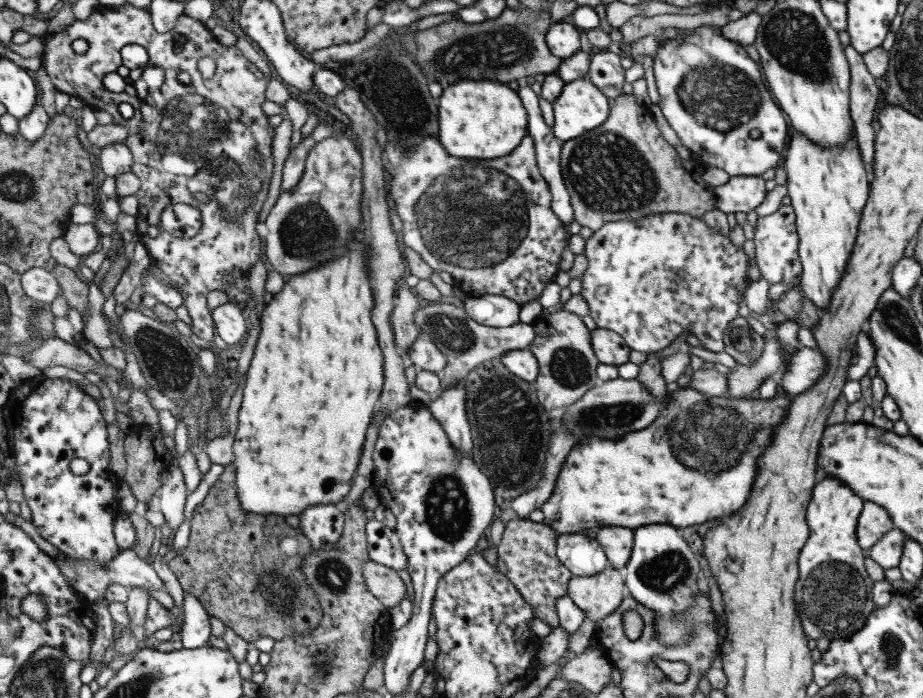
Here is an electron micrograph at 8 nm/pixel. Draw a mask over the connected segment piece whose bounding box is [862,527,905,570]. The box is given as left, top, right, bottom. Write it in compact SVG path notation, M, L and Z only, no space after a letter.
M892 528L881 537L869 550L862 550L864 558L875 561L883 570L896 568L903 550L905 536L897 528Z

